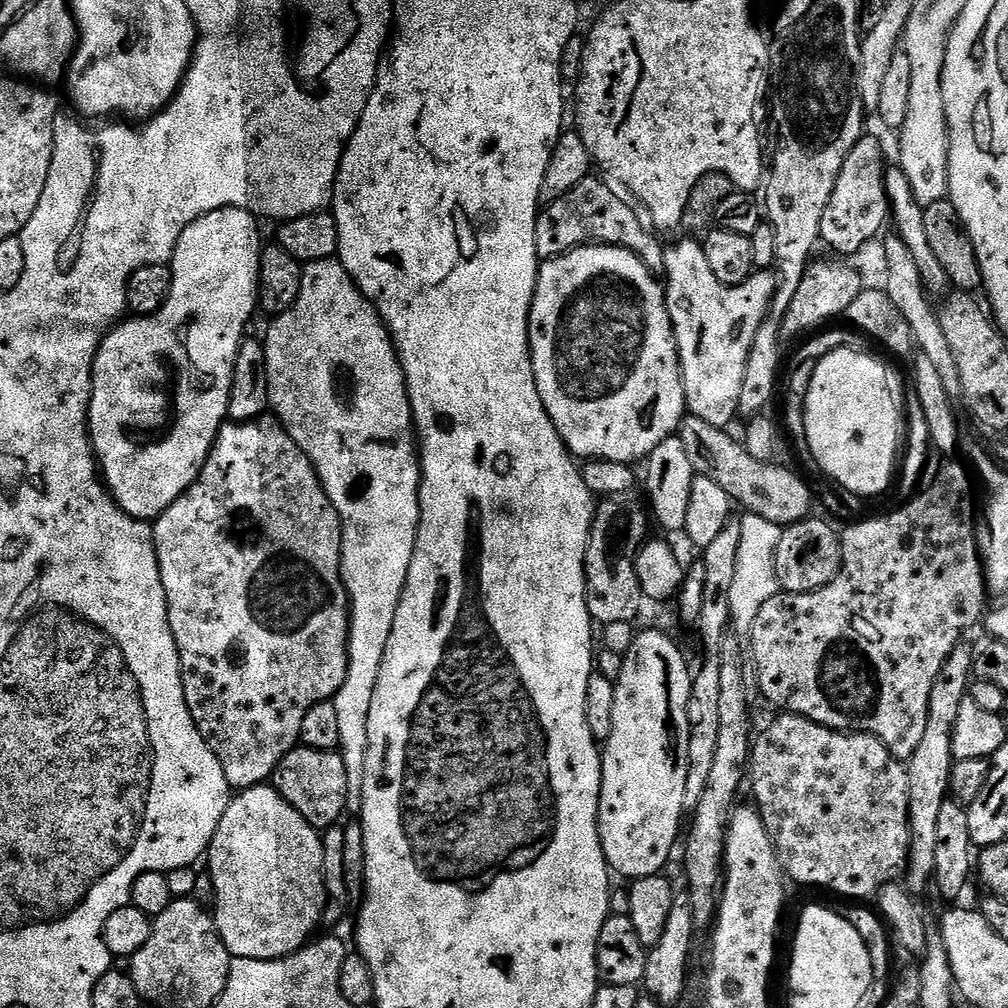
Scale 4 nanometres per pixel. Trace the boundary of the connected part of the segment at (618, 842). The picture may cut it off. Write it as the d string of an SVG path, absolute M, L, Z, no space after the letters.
M648 628L645 632L637 631L630 650L624 656L622 674L614 681L614 730L602 748L598 826L609 869L628 876L629 881L663 873L664 863L671 858L676 839L678 844L682 836L680 819L686 816L682 794L685 793L690 745L687 702L691 696L692 680L693 673L688 672L688 664L679 646L666 633Z

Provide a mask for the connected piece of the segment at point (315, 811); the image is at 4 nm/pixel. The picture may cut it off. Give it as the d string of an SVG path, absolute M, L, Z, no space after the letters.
M297 746L278 762L272 772L271 787L284 799L310 826L317 830L335 828L341 823L340 816L345 815L347 798L346 763L340 757L339 751L314 750Z

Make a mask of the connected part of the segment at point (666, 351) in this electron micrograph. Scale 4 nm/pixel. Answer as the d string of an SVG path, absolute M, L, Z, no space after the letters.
M603 242L571 248L568 252L563 252L561 256L545 259L540 265L532 309L528 315L528 348L532 352L532 369L538 386L538 394L542 398L542 406L546 414L550 414L558 434L564 439L564 445L568 447L573 457L599 458L627 465L636 462L632 460L643 461L664 439L679 429L686 415L684 383L680 377L680 355L676 349L676 335L666 306L664 284L656 280L659 280L657 273L651 272L636 253L629 248L621 248L618 244Z

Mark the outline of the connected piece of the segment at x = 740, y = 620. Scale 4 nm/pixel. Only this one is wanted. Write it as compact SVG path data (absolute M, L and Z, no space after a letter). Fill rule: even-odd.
M744 514L741 517L738 520L740 541L737 570L734 573L734 582L731 583L729 618L731 631L740 638L748 638L752 635L752 623L754 618L758 618L758 610L762 610L762 605L770 602L770 598L774 598L778 591L774 554L778 550L778 538L782 528L761 516Z

